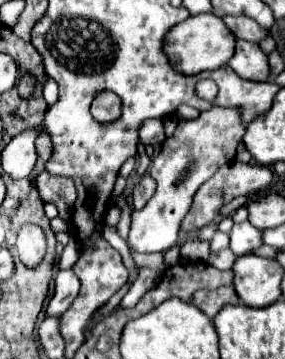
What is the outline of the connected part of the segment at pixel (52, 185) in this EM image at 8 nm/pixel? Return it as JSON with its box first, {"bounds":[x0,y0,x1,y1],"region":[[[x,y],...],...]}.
{"bounds":[37,171,75,221],"region":[[[45,171],[37,177],[37,191],[45,203],[53,203],[59,209],[59,215],[69,221],[71,207],[75,203],[75,185],[71,179],[65,177],[51,177]]]}

